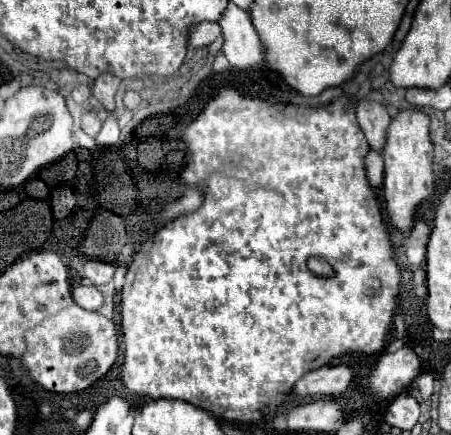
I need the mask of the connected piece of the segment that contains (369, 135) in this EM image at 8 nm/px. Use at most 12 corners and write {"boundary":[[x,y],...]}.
{"boundary":[[358,102],[356,118],[372,150],[382,150],[390,124],[378,102]]}

